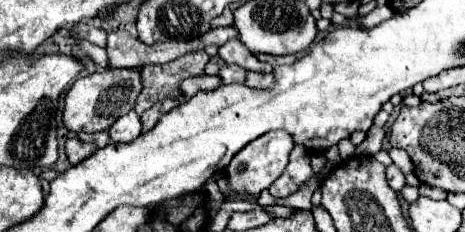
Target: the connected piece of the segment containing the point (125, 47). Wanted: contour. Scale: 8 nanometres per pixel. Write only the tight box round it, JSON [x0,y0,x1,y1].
[106,26,238,68]

